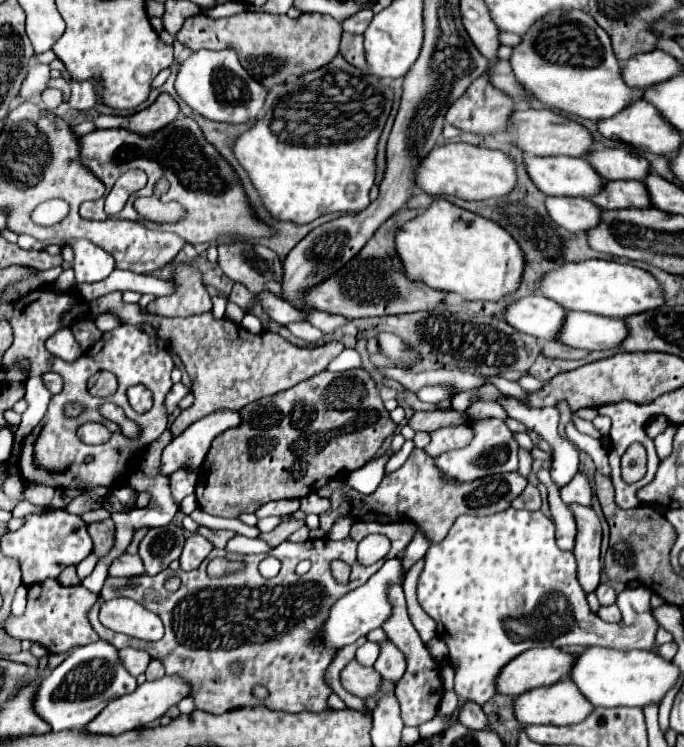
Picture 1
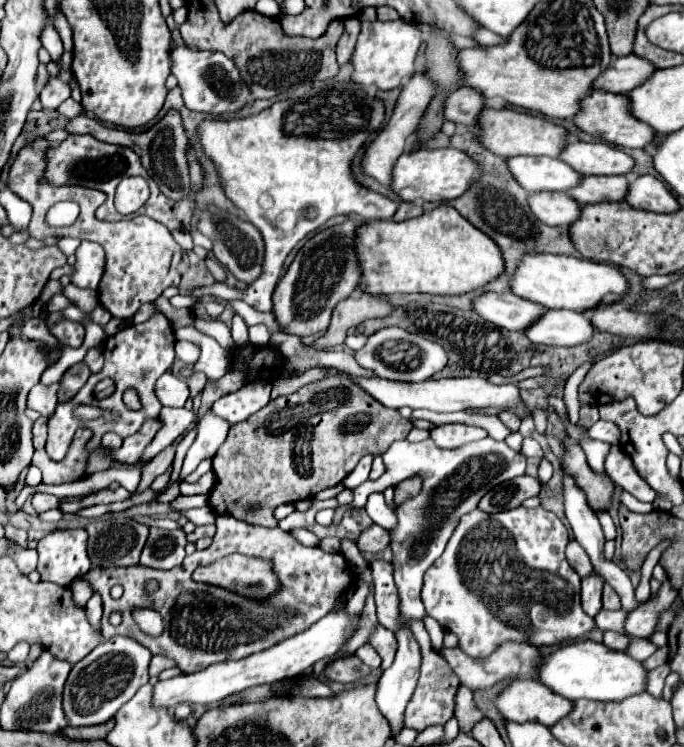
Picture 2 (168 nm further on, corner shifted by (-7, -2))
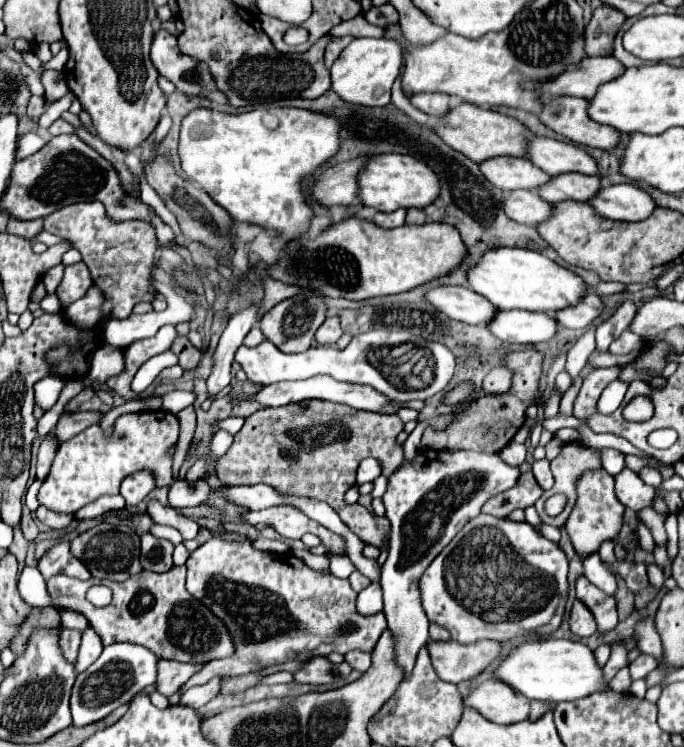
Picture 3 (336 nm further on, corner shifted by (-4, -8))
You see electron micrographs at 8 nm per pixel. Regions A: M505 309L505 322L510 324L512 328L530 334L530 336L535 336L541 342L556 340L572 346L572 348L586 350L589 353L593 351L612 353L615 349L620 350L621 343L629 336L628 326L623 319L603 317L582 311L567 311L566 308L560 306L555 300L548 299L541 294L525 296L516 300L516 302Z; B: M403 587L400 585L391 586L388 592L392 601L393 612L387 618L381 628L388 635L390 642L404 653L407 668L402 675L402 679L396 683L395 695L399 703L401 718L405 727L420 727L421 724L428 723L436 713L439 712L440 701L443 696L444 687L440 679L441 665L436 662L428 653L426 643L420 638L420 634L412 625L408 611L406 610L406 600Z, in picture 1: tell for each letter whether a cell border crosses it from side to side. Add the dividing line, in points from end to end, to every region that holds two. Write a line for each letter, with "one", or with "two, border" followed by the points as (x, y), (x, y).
A: two, border (568, 311), (558, 332), (558, 340)
B: one

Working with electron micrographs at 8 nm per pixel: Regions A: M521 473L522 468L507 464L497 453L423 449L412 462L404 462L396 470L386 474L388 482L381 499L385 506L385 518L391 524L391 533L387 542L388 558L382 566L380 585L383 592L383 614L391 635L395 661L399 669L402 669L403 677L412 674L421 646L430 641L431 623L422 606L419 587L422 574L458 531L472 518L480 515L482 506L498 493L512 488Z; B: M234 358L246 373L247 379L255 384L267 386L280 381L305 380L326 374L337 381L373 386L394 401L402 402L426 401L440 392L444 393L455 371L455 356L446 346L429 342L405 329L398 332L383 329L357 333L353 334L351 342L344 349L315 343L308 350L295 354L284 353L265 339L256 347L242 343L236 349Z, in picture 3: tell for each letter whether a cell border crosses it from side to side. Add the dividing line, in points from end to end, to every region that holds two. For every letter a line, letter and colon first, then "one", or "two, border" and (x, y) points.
A: one
B: one

